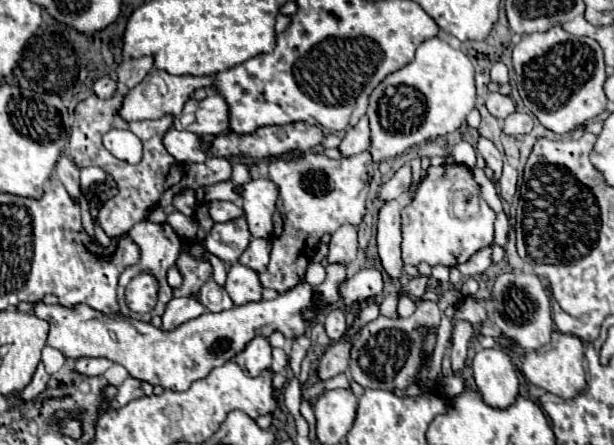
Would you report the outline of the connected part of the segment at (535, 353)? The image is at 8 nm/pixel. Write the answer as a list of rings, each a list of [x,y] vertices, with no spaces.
[[[554,332],[552,334],[552,342],[526,352],[524,364],[522,364],[522,372],[524,376],[538,388],[556,394],[560,398],[574,398],[578,392],[582,392],[586,388],[586,376],[584,376],[584,344],[580,338],[576,338],[574,334],[562,334],[562,332]]]

